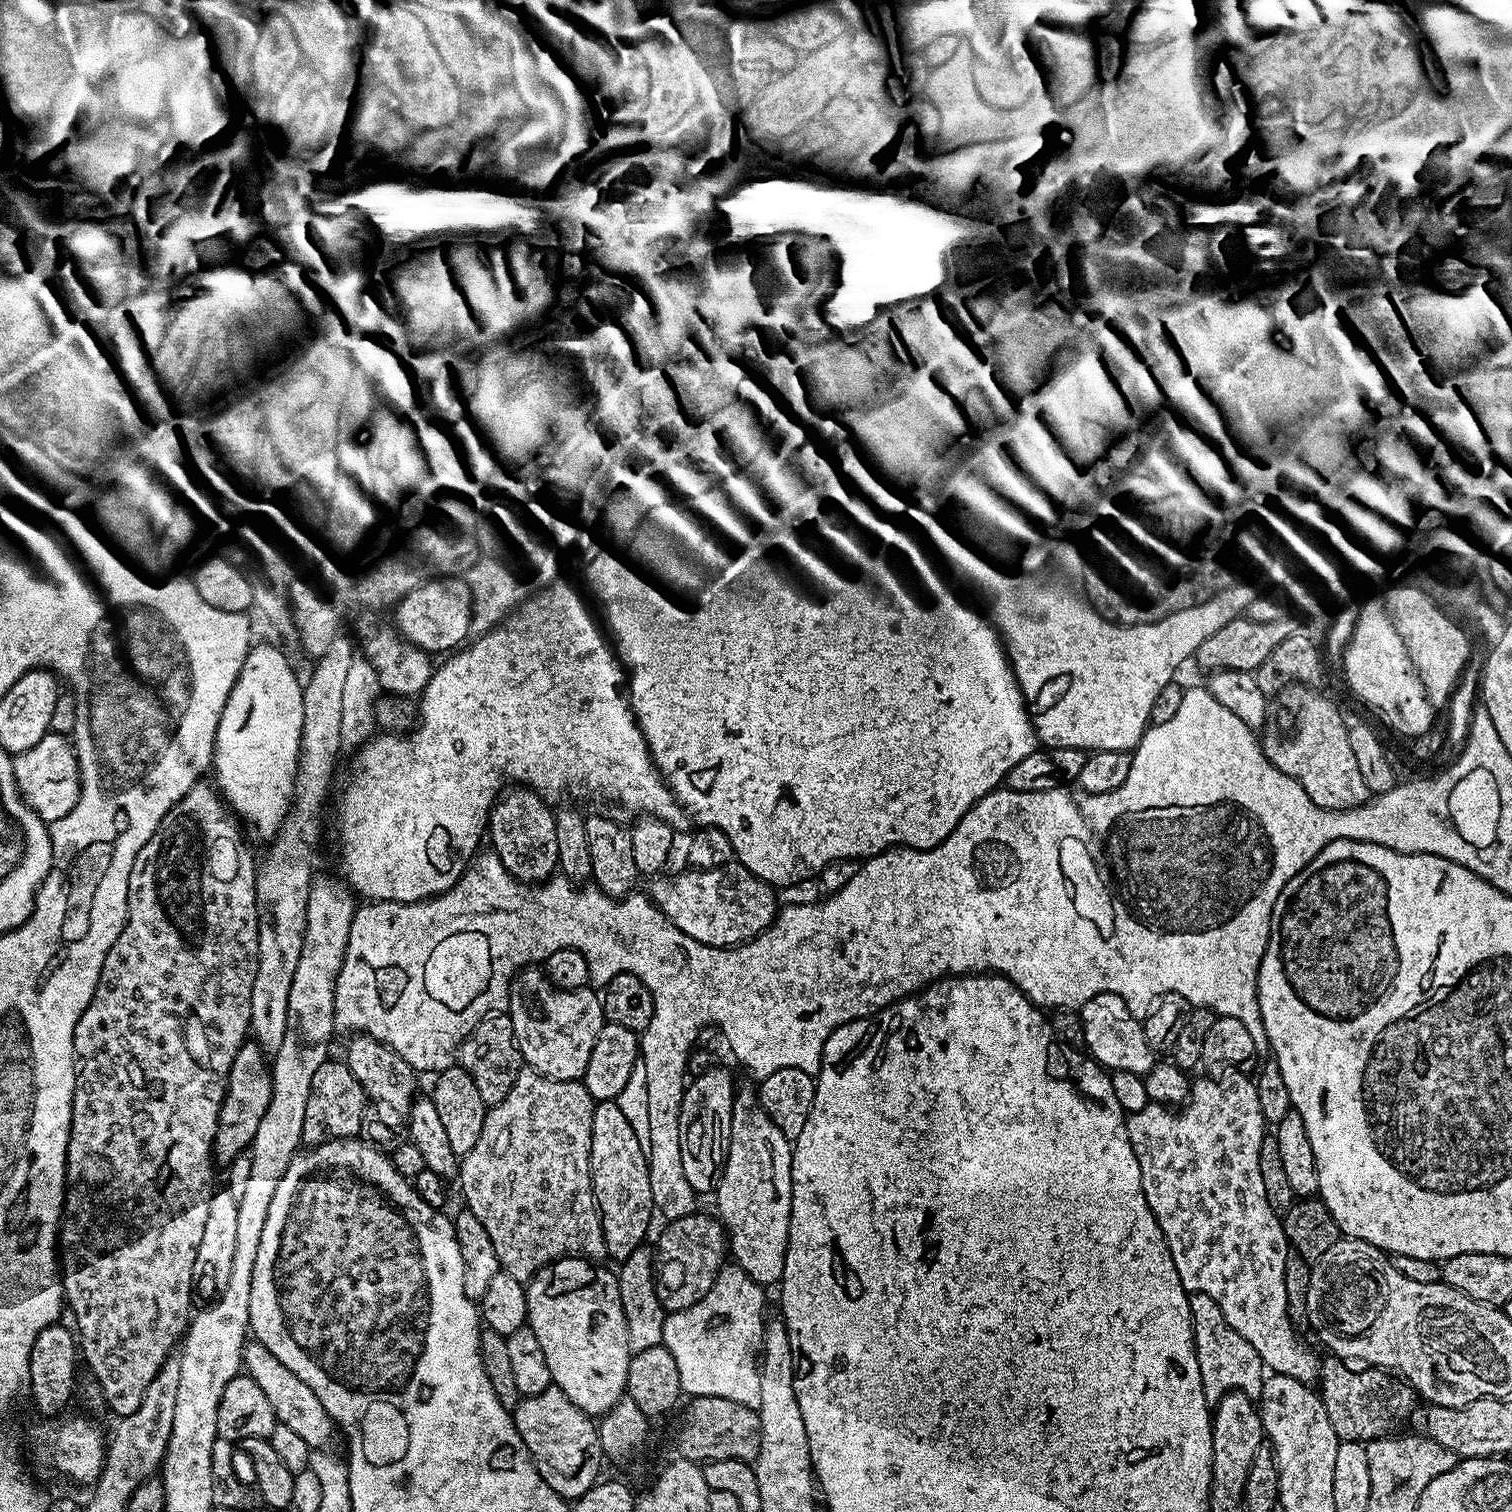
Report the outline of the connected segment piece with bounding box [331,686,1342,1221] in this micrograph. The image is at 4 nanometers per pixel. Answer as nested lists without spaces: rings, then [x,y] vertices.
[[[1217,686],[1214,688],[1202,688],[1193,691],[1192,697],[1190,697],[1187,705],[1183,707],[1183,711],[1180,711],[1179,715],[1175,716],[1170,721],[1161,723],[1158,727],[1160,729],[1158,729],[1157,732],[1149,738],[1149,740],[1146,740],[1146,743],[1144,744],[1144,753],[1142,754],[1142,762],[1138,762],[1138,770],[1134,770],[1134,778],[1130,778],[1121,784],[1103,785],[1097,784],[1089,775],[1075,776],[1074,778],[1062,778],[1061,780],[1034,780],[1031,778],[1017,778],[1011,780],[1008,785],[1006,785],[1006,787],[1003,788],[1003,790],[999,792],[999,794],[996,795],[996,797],[992,799],[988,805],[986,805],[986,807],[976,812],[976,816],[973,817],[972,821],[969,822],[962,831],[960,831],[955,840],[949,842],[944,848],[939,848],[937,852],[925,852],[923,854],[900,854],[895,858],[889,859],[887,862],[878,863],[871,868],[865,868],[858,873],[856,878],[854,878],[854,886],[850,886],[849,892],[839,903],[834,914],[807,914],[808,916],[795,914],[788,916],[781,919],[779,922],[774,922],[771,928],[766,929],[765,932],[761,932],[756,939],[735,945],[731,948],[715,948],[709,944],[698,942],[694,938],[690,938],[682,930],[675,928],[672,922],[666,922],[661,918],[649,915],[645,895],[639,898],[636,904],[629,907],[627,910],[617,910],[613,907],[613,904],[607,896],[599,889],[596,889],[590,895],[588,908],[579,908],[579,906],[576,905],[576,901],[578,900],[574,895],[574,889],[567,884],[564,876],[555,879],[554,884],[547,893],[546,899],[539,905],[538,910],[540,910],[540,912],[534,912],[538,910],[528,910],[532,912],[523,912],[523,910],[516,905],[516,900],[514,898],[518,891],[516,890],[514,883],[512,883],[510,874],[507,873],[503,865],[499,862],[498,854],[494,850],[484,851],[472,860],[474,862],[473,877],[468,881],[465,891],[455,903],[450,904],[443,912],[432,912],[426,916],[417,916],[401,910],[380,910],[380,913],[378,913],[377,916],[372,916],[373,914],[356,914],[352,916],[349,938],[342,949],[342,959],[338,964],[340,973],[338,973],[337,976],[334,976],[334,991],[331,993],[334,1002],[334,1010],[336,1011],[335,1027],[340,1030],[345,1028],[345,1030],[348,1031],[348,1034],[373,1036],[373,1038],[382,1041],[384,1044],[392,1045],[392,1049],[394,1049],[394,1051],[397,1052],[399,1056],[403,1058],[403,1060],[417,1073],[423,1074],[423,1072],[432,1072],[431,1074],[439,1074],[443,1072],[445,1068],[453,1067],[454,1057],[457,1055],[460,1043],[463,1042],[467,1036],[474,1031],[474,1029],[476,1029],[480,1020],[484,1019],[485,1016],[503,1013],[505,1009],[507,1009],[512,977],[525,966],[532,966],[537,962],[547,960],[550,954],[554,954],[554,950],[577,948],[577,950],[586,958],[586,962],[588,963],[588,979],[593,985],[597,984],[596,986],[608,984],[610,982],[610,978],[614,978],[623,972],[629,972],[638,978],[642,978],[642,982],[646,982],[646,986],[652,992],[652,997],[654,998],[654,1014],[656,1015],[656,1019],[652,1021],[650,1029],[652,1040],[646,1040],[646,1038],[640,1040],[642,1067],[646,1072],[647,1109],[650,1112],[650,1152],[647,1154],[648,1173],[650,1174],[650,1194],[652,1195],[652,1203],[655,1211],[659,1213],[659,1215],[660,1212],[664,1215],[663,1219],[665,1221],[677,1220],[683,1216],[691,1216],[697,1211],[696,1200],[698,1200],[698,1193],[692,1189],[690,1182],[686,1182],[684,1171],[682,1170],[680,1107],[682,1106],[682,1098],[684,1097],[684,1089],[686,1087],[688,1056],[689,1053],[692,1052],[694,1045],[697,1043],[695,1040],[699,1038],[700,1031],[702,1031],[707,1024],[717,1024],[717,1026],[720,1027],[721,1034],[728,1036],[728,1044],[732,1047],[733,1054],[740,1059],[741,1066],[749,1068],[749,1070],[756,1075],[756,1078],[763,1078],[770,1074],[774,1074],[774,1070],[786,1070],[787,1068],[806,1070],[806,1074],[810,1074],[815,1077],[816,1073],[820,1070],[822,1054],[824,1053],[824,1043],[828,1041],[830,1034],[834,1034],[834,1030],[838,1026],[848,1024],[851,1020],[860,1020],[863,1016],[874,1016],[877,1012],[887,1008],[889,1004],[895,1004],[897,1000],[902,1000],[905,996],[915,993],[917,990],[923,990],[927,988],[928,985],[936,983],[937,980],[945,976],[995,974],[998,976],[1005,976],[1010,982],[1014,982],[1014,984],[1018,986],[1018,990],[1025,992],[1028,999],[1041,1010],[1079,1010],[1080,1007],[1082,1007],[1090,998],[1094,998],[1103,992],[1109,992],[1110,994],[1118,994],[1118,998],[1122,998],[1126,1002],[1126,1006],[1130,1010],[1130,1014],[1143,1018],[1148,1015],[1150,1009],[1157,1003],[1157,1001],[1159,1001],[1160,997],[1167,994],[1167,992],[1173,992],[1182,998],[1186,998],[1189,1005],[1197,1008],[1209,1008],[1209,1010],[1211,1010],[1216,1016],[1238,1018],[1238,1022],[1242,1022],[1242,1024],[1250,1030],[1250,1034],[1254,1034],[1254,1042],[1256,1045],[1263,1045],[1266,1037],[1264,1035],[1264,1023],[1260,1017],[1260,1007],[1258,1006],[1256,979],[1260,973],[1260,963],[1264,957],[1264,951],[1268,948],[1268,937],[1272,934],[1272,910],[1276,895],[1279,894],[1280,888],[1285,887],[1285,885],[1287,885],[1289,881],[1295,877],[1296,872],[1306,863],[1306,861],[1308,861],[1309,856],[1311,856],[1313,852],[1317,852],[1317,850],[1321,848],[1321,846],[1324,845],[1330,837],[1341,831],[1342,825],[1340,825],[1340,823],[1342,823],[1342,817],[1339,813],[1332,812],[1326,806],[1322,806],[1322,802],[1318,802],[1318,798],[1314,798],[1314,794],[1310,794],[1310,790],[1306,786],[1306,782],[1302,782],[1302,778],[1298,778],[1296,776],[1296,768],[1293,767],[1293,765],[1288,765],[1287,762],[1283,760],[1285,757],[1281,755],[1281,753],[1270,751],[1269,748],[1260,741],[1258,734],[1254,734],[1254,730],[1250,726],[1250,722],[1246,722],[1246,718],[1242,714],[1242,710],[1236,704],[1235,697],[1229,693],[1227,696],[1223,690],[1223,687]]]

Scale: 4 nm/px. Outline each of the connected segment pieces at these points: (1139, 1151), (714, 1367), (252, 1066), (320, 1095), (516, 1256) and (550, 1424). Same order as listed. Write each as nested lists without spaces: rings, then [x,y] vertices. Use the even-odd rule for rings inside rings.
[[[1240,1074],[1237,1080],[1228,1080],[1225,1084],[1219,1084],[1216,1080],[1196,1080],[1190,1084],[1188,1099],[1182,1110],[1173,1110],[1171,1107],[1149,1103],[1142,1110],[1131,1113],[1127,1117],[1128,1133],[1130,1134],[1130,1146],[1134,1146],[1134,1154],[1138,1158],[1138,1166],[1142,1170],[1142,1190],[1146,1194],[1146,1202],[1150,1202],[1150,1210],[1162,1226],[1162,1234],[1170,1246],[1170,1254],[1174,1258],[1174,1266],[1178,1270],[1178,1278],[1182,1278],[1182,1286],[1190,1294],[1201,1292],[1210,1294],[1214,1302],[1226,1314],[1226,1322],[1258,1350],[1258,1358],[1262,1358],[1265,1369],[1273,1373],[1289,1376],[1295,1380],[1300,1380],[1303,1384],[1311,1385],[1319,1377],[1321,1357],[1316,1357],[1306,1345],[1300,1341],[1297,1325],[1292,1323],[1292,1318],[1288,1314],[1288,1299],[1286,1298],[1286,1258],[1290,1251],[1290,1245],[1284,1233],[1283,1219],[1266,1202],[1266,1186],[1262,1186],[1262,1170],[1258,1170],[1258,1150],[1262,1150],[1262,1142],[1266,1135],[1266,1121],[1262,1114],[1262,1106],[1258,1104],[1258,1090],[1247,1075]]]
[[[725,1270],[694,1306],[665,1315],[663,1346],[678,1365],[680,1390],[685,1397],[730,1398],[730,1402],[760,1409],[758,1353],[764,1342],[764,1292],[762,1285],[745,1272]]]
[[[246,1042],[238,1050],[238,1054],[234,1054],[234,1066],[230,1066],[230,1074],[224,1089],[224,1101],[218,1114],[218,1126],[212,1143],[212,1155],[217,1165],[231,1166],[234,1158],[238,1158],[238,1154],[251,1149],[258,1124],[270,1105],[271,1088],[272,1073],[266,1053],[254,1042]]]
[[[329,1058],[310,1085],[310,1096],[306,1103],[306,1118],[302,1123],[303,1143],[308,1146],[324,1144],[327,1140],[347,1140],[361,1135],[360,1127],[364,1121],[366,1097],[358,1078],[348,1069],[347,1063],[340,1064]]]
[[[527,1066],[521,1067],[518,1078],[514,1078],[514,1086],[510,1086],[510,1094],[506,1094],[506,1098],[502,1098],[502,1102],[491,1105],[485,1111],[484,1121],[482,1122],[482,1134],[478,1134],[478,1142],[474,1142],[474,1150],[470,1150],[462,1157],[460,1162],[460,1175],[458,1177],[458,1185],[464,1191],[464,1200],[466,1203],[467,1211],[474,1214],[474,1218],[478,1218],[478,1222],[482,1222],[482,1226],[486,1226],[486,1234],[490,1234],[490,1242],[494,1242],[494,1254],[498,1258],[501,1269],[510,1274],[510,1278],[518,1278],[525,1282],[531,1280],[534,1273],[539,1268],[546,1267],[547,1264],[551,1264],[553,1260],[559,1260],[561,1256],[583,1256],[585,1260],[593,1262],[600,1262],[608,1256],[606,1250],[606,1242],[604,1241],[604,1235],[602,1234],[602,1226],[600,1225],[600,1211],[596,1205],[596,1195],[592,1189],[592,1159],[590,1158],[590,1146],[592,1145],[592,1119],[594,1118],[594,1110],[596,1109],[597,1101],[593,1100],[592,1095],[586,1090],[586,1086],[579,1080],[555,1080],[549,1076],[543,1076],[540,1072],[535,1072],[532,1068]]]
[[[558,1387],[547,1388],[540,1394],[525,1396],[511,1413],[514,1426],[534,1462],[536,1472],[558,1494],[569,1502],[575,1502],[586,1490],[601,1479],[600,1463],[606,1460],[600,1445],[600,1430],[597,1421],[588,1416]]]

